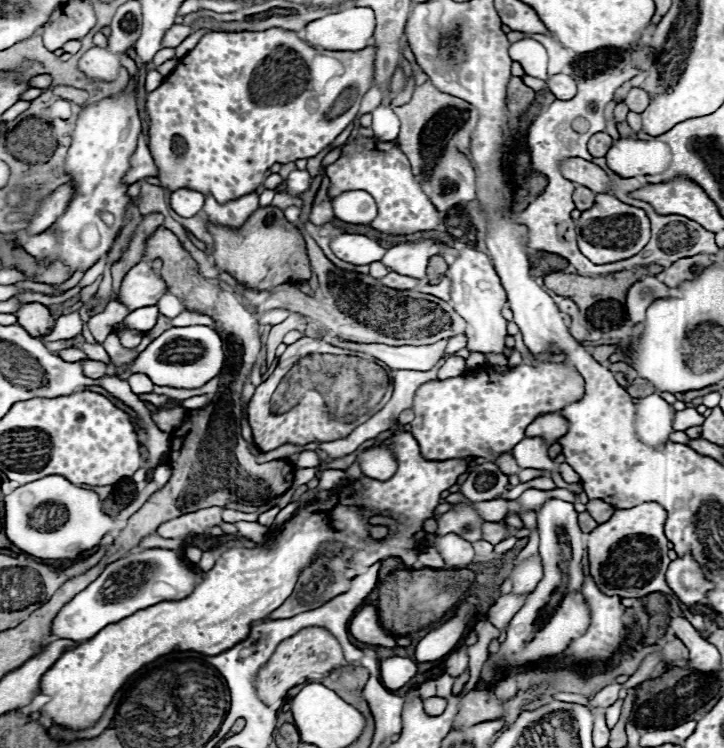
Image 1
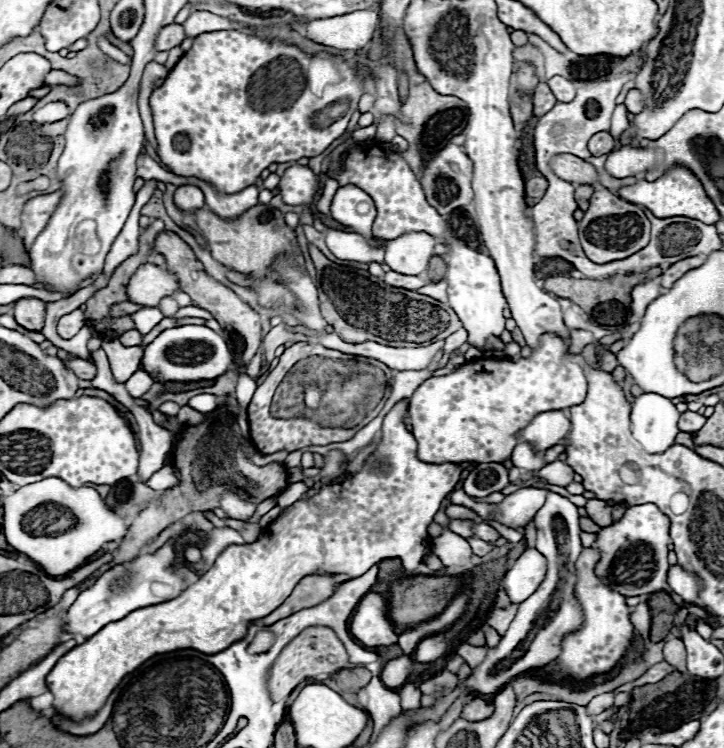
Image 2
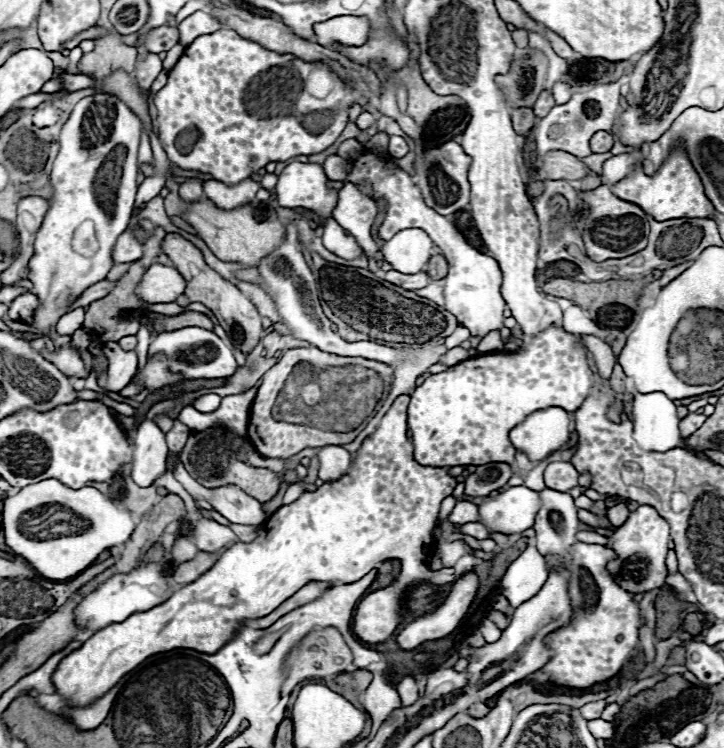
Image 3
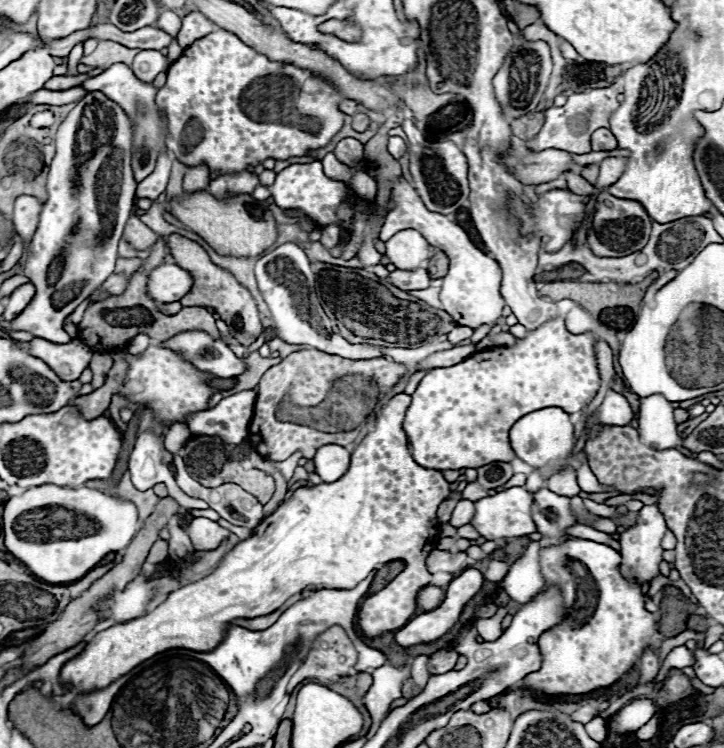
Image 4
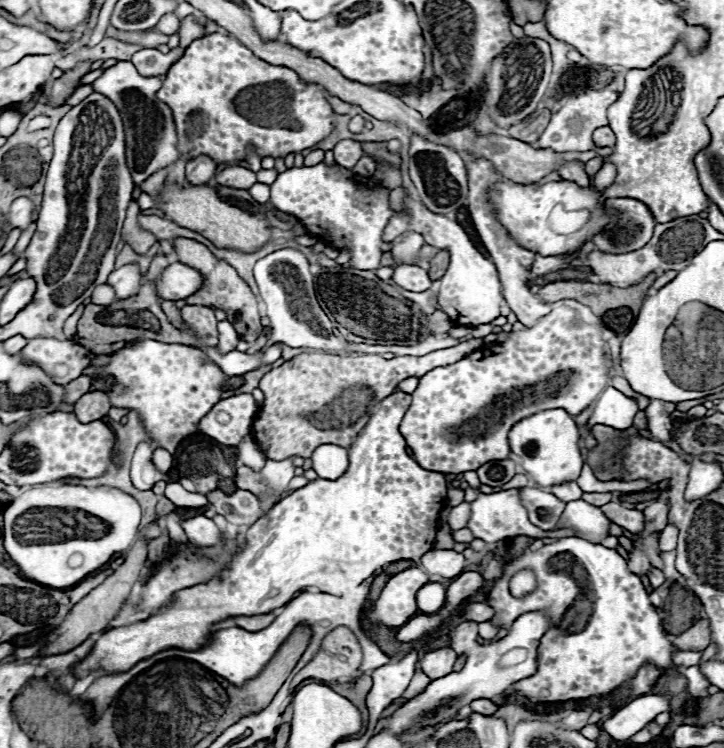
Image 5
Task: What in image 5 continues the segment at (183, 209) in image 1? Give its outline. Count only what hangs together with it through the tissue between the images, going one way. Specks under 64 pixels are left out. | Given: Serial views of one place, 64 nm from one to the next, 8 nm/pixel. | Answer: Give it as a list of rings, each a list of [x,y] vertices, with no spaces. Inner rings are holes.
[[[198,156],[186,162],[186,180],[190,184],[208,184],[216,172],[216,164],[208,156]]]

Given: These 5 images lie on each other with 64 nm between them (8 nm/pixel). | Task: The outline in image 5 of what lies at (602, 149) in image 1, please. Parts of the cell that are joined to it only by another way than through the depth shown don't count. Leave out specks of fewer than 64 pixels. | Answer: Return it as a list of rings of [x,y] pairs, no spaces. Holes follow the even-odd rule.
[[[608,126],[596,128],[596,130],[594,130],[594,144],[596,144],[598,148],[604,148],[604,146],[614,148],[614,144],[616,144],[616,136],[614,136],[614,132],[612,132]]]

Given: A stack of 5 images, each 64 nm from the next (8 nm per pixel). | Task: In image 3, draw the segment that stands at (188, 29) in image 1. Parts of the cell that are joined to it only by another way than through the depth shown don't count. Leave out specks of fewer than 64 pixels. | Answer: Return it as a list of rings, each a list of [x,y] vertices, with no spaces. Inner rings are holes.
[[[160,26],[154,28],[152,32],[146,34],[146,48],[154,54],[158,52],[168,52],[172,46],[176,46],[180,40],[180,32],[174,26]]]

